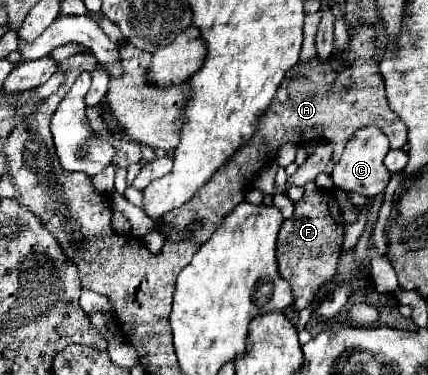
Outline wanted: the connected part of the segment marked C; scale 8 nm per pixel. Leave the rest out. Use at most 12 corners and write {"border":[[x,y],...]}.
{"border":[[372,126],[350,138],[332,182],[366,198],[382,194],[390,150]]}

